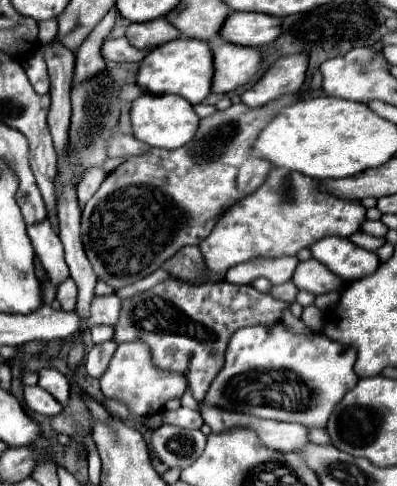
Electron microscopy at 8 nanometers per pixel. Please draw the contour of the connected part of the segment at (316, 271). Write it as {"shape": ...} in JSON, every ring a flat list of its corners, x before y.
{"shape":[[313,259,299,263,291,281,295,283,295,287,299,291,309,291,313,295,341,291,345,285,337,275,329,273,329,269,325,269,325,265,317,265,317,261,313,261]]}

